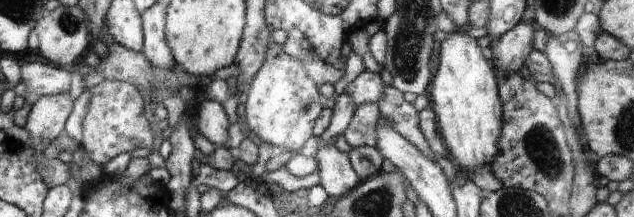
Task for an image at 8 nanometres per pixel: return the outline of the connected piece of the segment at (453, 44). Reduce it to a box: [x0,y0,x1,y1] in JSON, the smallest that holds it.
[428,33,501,173]

